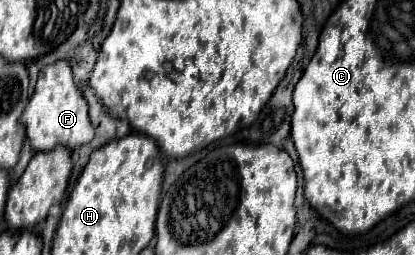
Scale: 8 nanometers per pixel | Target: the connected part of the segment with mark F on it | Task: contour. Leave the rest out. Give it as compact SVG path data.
M56 61L40 71L36 91L30 97L26 111L22 113L22 125L26 127L26 137L30 139L32 151L52 151L58 145L74 151L94 139L94 127L88 117L88 103L78 91L72 79L72 69L66 61Z

